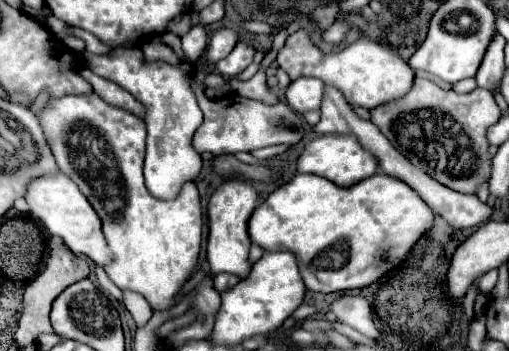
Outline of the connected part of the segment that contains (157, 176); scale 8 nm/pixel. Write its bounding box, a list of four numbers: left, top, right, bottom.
[79,48,203,198]

